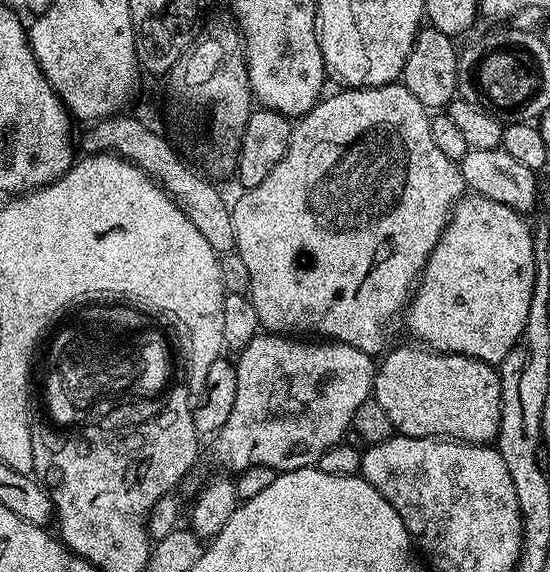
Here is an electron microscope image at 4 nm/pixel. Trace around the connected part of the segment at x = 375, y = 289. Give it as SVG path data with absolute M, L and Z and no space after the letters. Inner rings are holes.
M402 84L364 86L343 88L340 91L340 94L328 93L322 100L316 102L308 114L302 115L294 123L289 148L285 156L281 156L273 172L269 172L269 176L265 176L265 180L261 180L257 188L243 190L240 198L233 202L231 215L235 250L241 256L241 260L245 260L245 269L249 272L251 285L249 297L253 308L257 308L259 325L266 333L314 336L319 340L344 342L361 352L379 356L392 345L391 337L398 332L399 322L401 326L401 319L408 309L413 291L420 281L423 269L427 266L429 256L441 240L455 203L464 197L465 183L456 159L445 156L445 152L441 152L441 148L437 148L433 140L432 115L427 107L421 104L421 100L417 100L417 96L409 92L407 86Z

